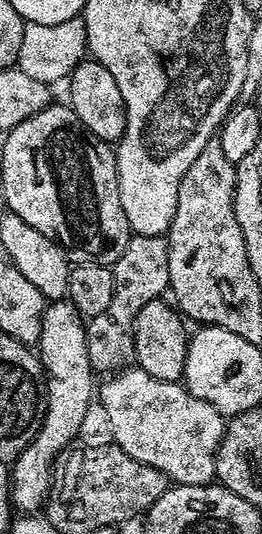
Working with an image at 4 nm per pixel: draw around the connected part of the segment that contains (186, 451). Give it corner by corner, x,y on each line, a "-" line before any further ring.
134,369
132,373
128,374
126,379
112,379
105,383
104,387
99,388
98,397
101,397
102,403
104,405
104,411
110,425
110,429
114,435
112,437
113,442
118,444
121,449
123,449
129,456
138,460
139,462
144,462
146,465
150,465
165,474
165,476
175,484
181,485
205,485
209,484
216,475
215,466
215,453
219,448
220,442
223,440
226,434
226,425
223,416
219,411
215,410
213,406
208,405
204,400
198,400
194,398
183,384
179,382
156,380
146,372
142,372
139,369

